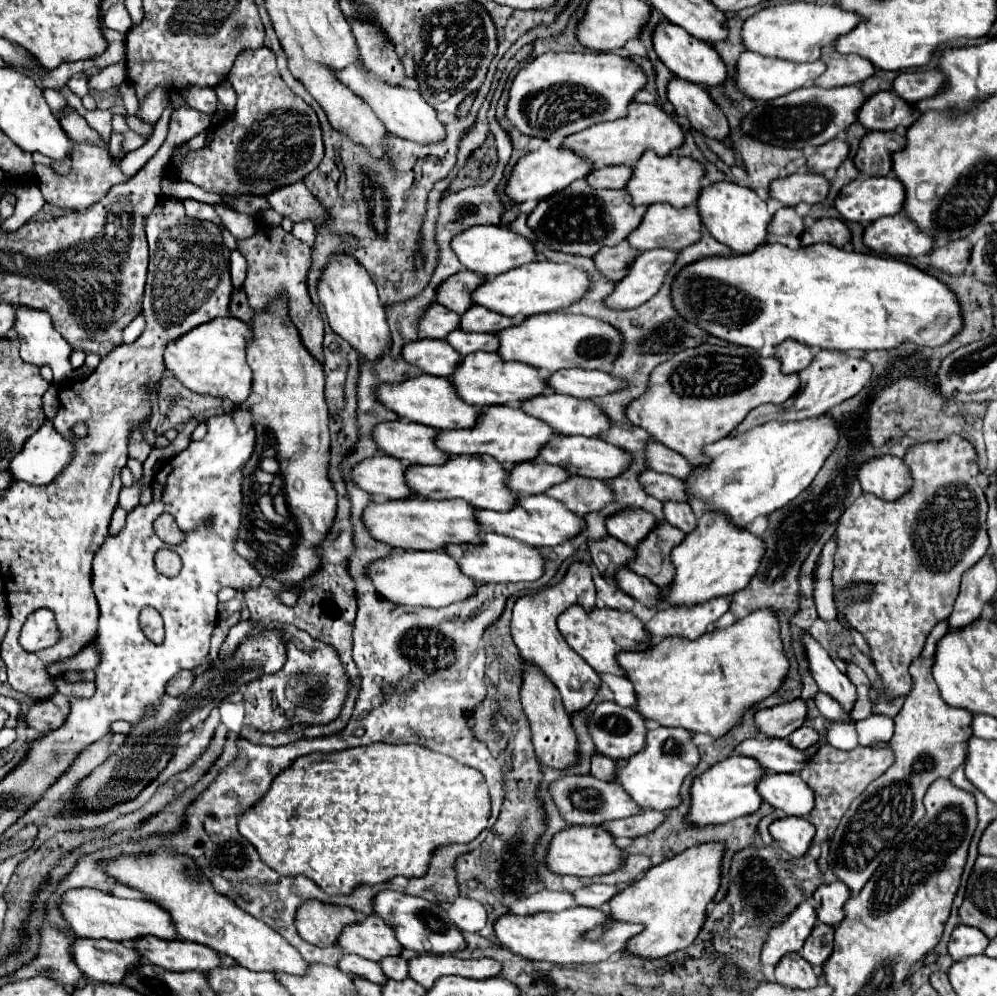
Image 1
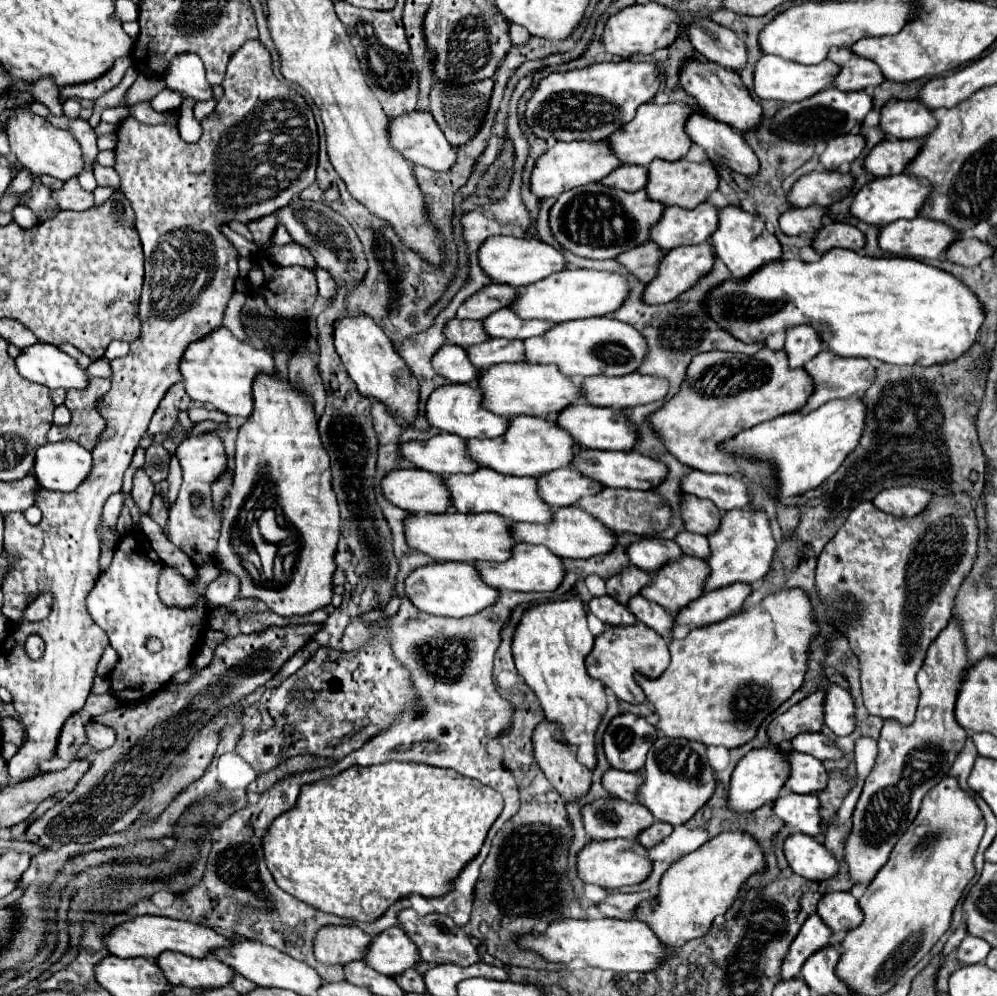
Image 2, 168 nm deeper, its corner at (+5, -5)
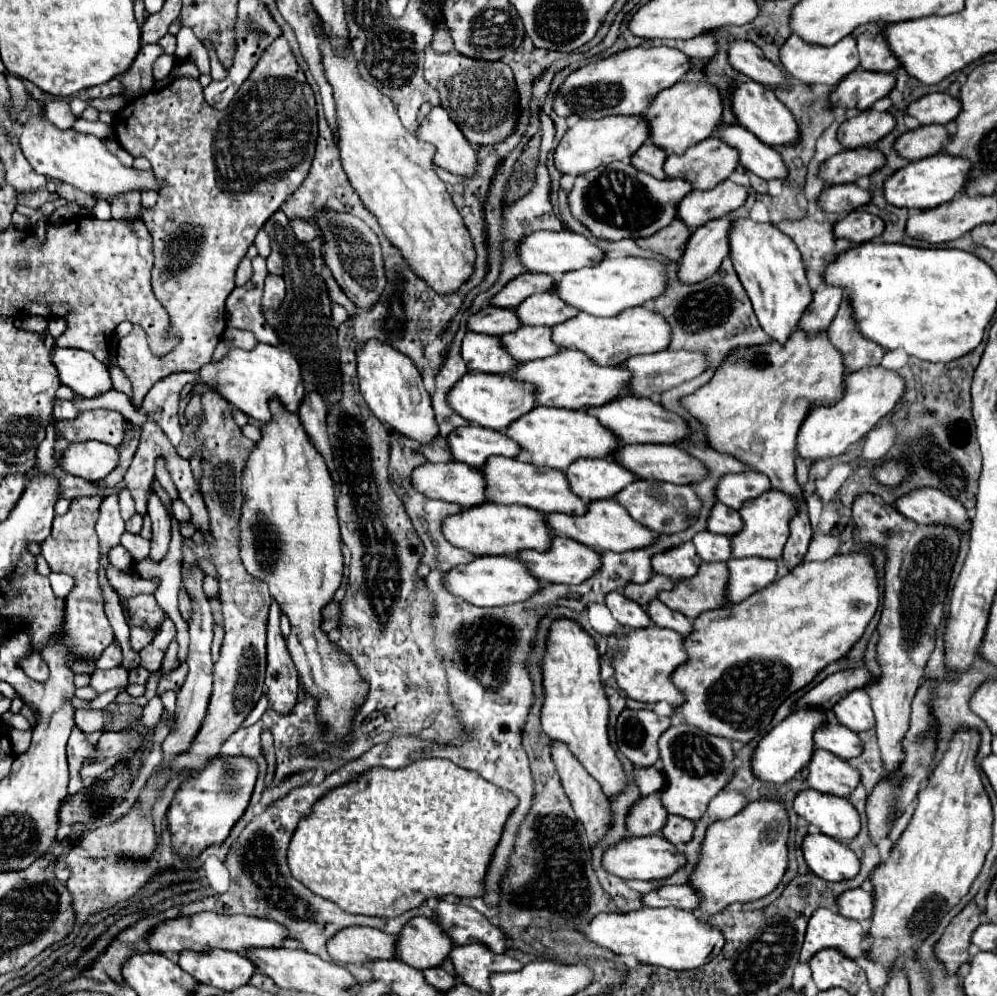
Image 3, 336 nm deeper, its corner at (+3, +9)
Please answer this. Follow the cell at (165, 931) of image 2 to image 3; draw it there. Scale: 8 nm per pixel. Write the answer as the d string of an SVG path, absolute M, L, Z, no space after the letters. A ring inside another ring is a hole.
M201 912L193 916L181 916L173 920L159 922L149 932L149 948L157 952L181 952L185 948L203 952L209 948L221 948L221 950L235 950L245 952L247 948L277 948L289 938L289 932L273 922L273 920L261 920L251 916L225 916L217 912Z

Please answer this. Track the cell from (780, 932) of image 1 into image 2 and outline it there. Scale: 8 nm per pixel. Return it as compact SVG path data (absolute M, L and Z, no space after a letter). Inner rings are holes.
M811 914L805 920L799 936L793 940L787 960L783 960L783 968L781 968L783 980L793 980L811 954L829 946L831 934L833 934L831 928L827 928L827 924L823 924L823 920L817 914Z

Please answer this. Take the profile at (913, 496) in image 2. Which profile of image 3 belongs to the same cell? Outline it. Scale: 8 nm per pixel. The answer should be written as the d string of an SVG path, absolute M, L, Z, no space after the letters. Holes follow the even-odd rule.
M927 486L897 498L895 508L919 524L949 524L959 532L971 528L965 508L955 498Z

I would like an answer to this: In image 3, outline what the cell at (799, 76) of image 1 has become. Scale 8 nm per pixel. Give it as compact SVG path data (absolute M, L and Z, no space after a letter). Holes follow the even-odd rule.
M789 36L781 48L779 48L779 60L783 64L783 70L787 72L789 78L805 82L805 84L829 84L835 86L843 76L853 72L859 64L859 54L855 48L855 38L843 38L837 42L837 46L817 46L817 44L807 44L799 36Z

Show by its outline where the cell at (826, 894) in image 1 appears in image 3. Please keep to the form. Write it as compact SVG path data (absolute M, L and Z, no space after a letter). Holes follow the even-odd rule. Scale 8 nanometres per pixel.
M863 888L845 890L835 898L835 904L839 908L839 914L853 920L869 920L871 908L873 908L873 896L871 892L865 892Z

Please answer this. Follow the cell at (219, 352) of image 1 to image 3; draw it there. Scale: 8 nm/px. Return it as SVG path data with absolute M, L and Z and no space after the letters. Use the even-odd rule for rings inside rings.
M223 338L223 344L227 346L227 354L217 362L209 362L201 366L199 370L199 378L203 386L213 386L213 390L219 390L219 394L225 394L225 400L231 402L231 406L239 408L241 412L245 412L247 416L259 422L267 422L271 418L271 412L267 406L267 400L271 396L277 396L287 410L297 412L305 396L305 388L303 388L299 364L293 358L293 354L263 342L259 342L251 350L241 350L233 346L229 338Z

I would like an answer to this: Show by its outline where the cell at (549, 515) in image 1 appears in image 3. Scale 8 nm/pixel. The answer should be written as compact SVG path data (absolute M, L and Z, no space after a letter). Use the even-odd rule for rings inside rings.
M611 498L605 500L593 500L589 502L589 512L581 514L581 516L567 516L567 514L545 514L547 526L551 528L551 532L555 532L557 536L567 536L573 538L575 542L581 542L597 552L601 550L611 550L611 552L625 552L625 550L635 550L635 548L643 548L655 542L657 534L645 526L641 526L639 522L635 522L625 508L621 508L617 502L613 502Z

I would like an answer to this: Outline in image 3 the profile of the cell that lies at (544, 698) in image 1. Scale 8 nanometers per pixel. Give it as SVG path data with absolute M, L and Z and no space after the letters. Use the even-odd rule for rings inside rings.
M551 740L551 754L553 754L555 768L559 772L559 778L563 782L563 790L565 790L567 798L571 800L577 818L581 818L589 842L595 844L607 832L607 826L611 822L611 812L609 812L607 796L603 794L601 784L593 776L587 774L587 770L581 766L581 762L577 762L577 758L573 758L573 754L569 754L569 748L563 742L553 742Z

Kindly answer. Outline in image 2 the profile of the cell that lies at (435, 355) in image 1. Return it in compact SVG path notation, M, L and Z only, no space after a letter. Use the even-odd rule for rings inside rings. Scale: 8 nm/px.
M457 344L443 346L437 356L433 356L433 368L445 376L449 382L473 382L479 378L479 368L471 364L465 348Z

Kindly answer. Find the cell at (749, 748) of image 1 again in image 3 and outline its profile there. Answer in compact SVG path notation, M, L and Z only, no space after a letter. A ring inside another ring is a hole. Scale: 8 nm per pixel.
M815 750L805 770L805 782L817 792L849 796L851 790L859 784L859 772L827 750Z

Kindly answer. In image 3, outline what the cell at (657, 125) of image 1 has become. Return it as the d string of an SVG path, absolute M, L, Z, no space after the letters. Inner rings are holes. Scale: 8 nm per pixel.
M677 82L675 86L657 94L643 118L649 126L649 140L667 154L683 154L687 148L709 138L719 124L723 112L719 90L707 82Z

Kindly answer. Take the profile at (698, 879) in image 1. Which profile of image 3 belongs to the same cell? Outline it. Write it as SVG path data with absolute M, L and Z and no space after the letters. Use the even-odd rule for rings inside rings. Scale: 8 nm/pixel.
M771 800L751 802L739 814L711 824L707 828L705 842L701 844L701 858L695 864L693 872L689 874L689 886L693 886L699 896L699 906L693 910L697 918L707 918L711 914L717 914L733 902L751 902L769 894L781 882L787 870L787 834L789 834L787 812L779 802L771 802Z

